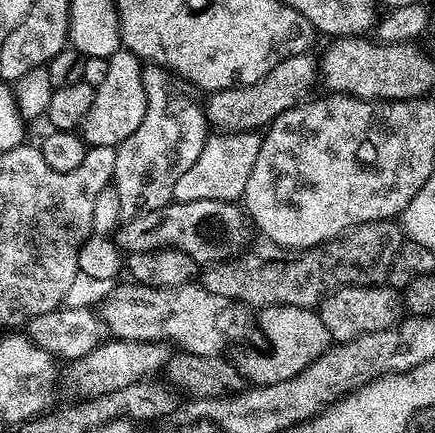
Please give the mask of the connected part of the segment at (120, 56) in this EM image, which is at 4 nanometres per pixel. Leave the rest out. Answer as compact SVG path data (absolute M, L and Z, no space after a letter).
M119 49L109 58L108 74L104 82L94 88L92 109L88 109L88 117L80 128L80 134L90 147L117 148L136 129L140 129L140 121L144 121L146 108L146 90L144 89L143 60L133 55L131 51Z

